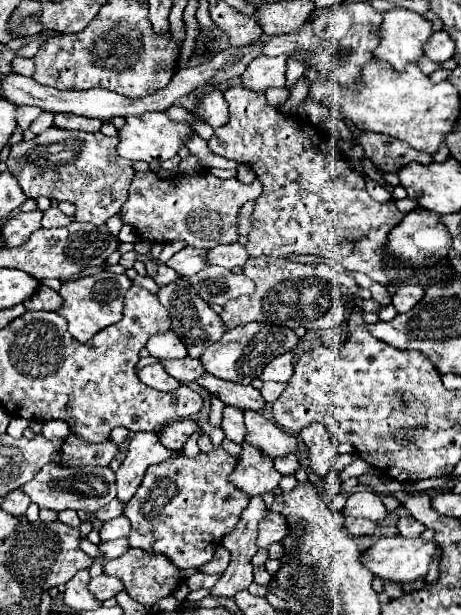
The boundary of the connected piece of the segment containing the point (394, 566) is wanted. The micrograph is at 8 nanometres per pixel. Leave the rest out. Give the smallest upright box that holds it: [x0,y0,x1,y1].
[360,536,440,582]

